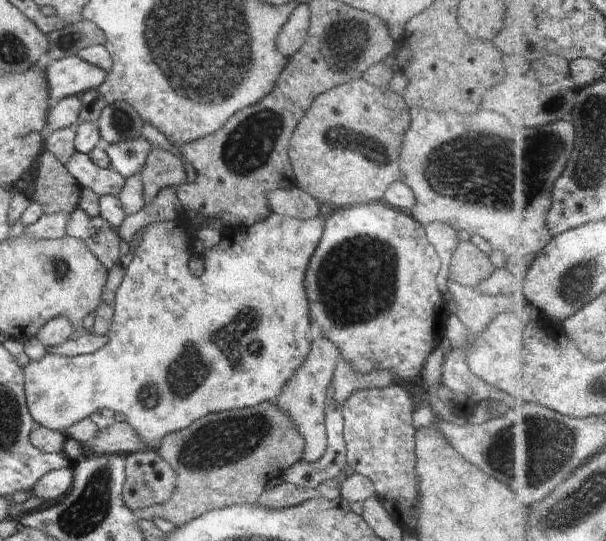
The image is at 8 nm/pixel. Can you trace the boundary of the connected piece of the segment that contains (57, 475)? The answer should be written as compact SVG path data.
M73 468L54 469L34 484L32 495L46 499L47 504L56 503L68 493L72 485L74 485Z

